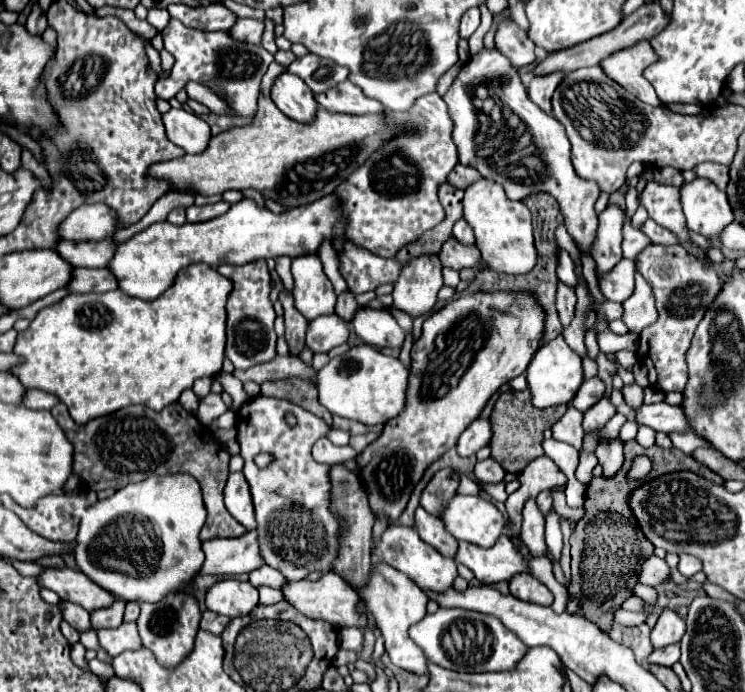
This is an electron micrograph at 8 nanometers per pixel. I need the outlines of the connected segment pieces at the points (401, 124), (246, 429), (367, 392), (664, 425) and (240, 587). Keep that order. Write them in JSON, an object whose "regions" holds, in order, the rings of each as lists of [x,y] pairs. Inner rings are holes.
{"regions":[[[[433,92],[417,98],[409,112],[387,112],[385,124],[395,128],[397,134],[385,140],[347,180],[335,188],[335,196],[341,202],[341,214],[345,218],[345,236],[355,246],[371,250],[381,258],[393,258],[395,252],[407,242],[417,240],[425,230],[437,226],[445,212],[437,198],[437,188],[447,180],[447,174],[457,164],[457,146],[453,142],[453,120],[443,98]]],[[[255,396],[247,400],[237,412],[235,412],[235,428],[237,428],[237,442],[241,446],[241,456],[245,460],[243,474],[251,486],[251,496],[255,504],[255,516],[257,516],[257,542],[259,542],[259,552],[265,564],[271,568],[279,570],[287,580],[303,580],[311,572],[331,572],[333,570],[333,560],[339,554],[339,520],[331,512],[331,480],[329,480],[329,468],[325,464],[319,464],[311,456],[311,446],[315,440],[323,438],[331,426],[315,416],[313,412],[281,398],[269,398],[269,396]],[[285,412],[293,412],[297,416],[295,426],[287,426],[285,422]],[[259,452],[269,452],[275,456],[275,462],[267,468],[257,468],[255,456]]],[[[369,344],[351,348],[347,354],[331,358],[325,368],[317,374],[319,380],[319,402],[337,416],[357,420],[363,424],[385,424],[405,410],[407,400],[407,366],[395,358],[379,352]]],[[[659,402],[659,404],[651,404],[651,406],[643,404],[637,410],[637,424],[649,426],[649,428],[653,428],[657,432],[665,432],[665,434],[695,432],[695,430],[691,430],[687,414],[683,412],[683,408],[671,406],[667,402]]],[[[227,578],[227,580],[215,582],[207,590],[205,604],[209,610],[217,614],[237,618],[237,616],[249,614],[253,606],[259,604],[259,594],[257,594],[257,588],[251,586],[249,582]]]]}

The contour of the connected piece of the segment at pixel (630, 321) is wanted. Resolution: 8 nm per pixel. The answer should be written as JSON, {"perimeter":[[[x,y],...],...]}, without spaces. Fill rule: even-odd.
{"perimeter":[[[639,272],[635,274],[635,290],[623,302],[623,308],[625,308],[623,322],[629,328],[629,332],[635,332],[635,334],[639,334],[645,326],[657,322],[657,318],[659,318],[653,292]]]}

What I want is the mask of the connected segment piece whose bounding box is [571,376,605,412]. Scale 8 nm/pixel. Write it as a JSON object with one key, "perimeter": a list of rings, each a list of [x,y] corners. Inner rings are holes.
{"perimeter":[[[595,376],[595,378],[585,380],[585,382],[581,384],[581,390],[577,392],[577,398],[573,398],[571,404],[573,404],[577,410],[585,412],[585,410],[589,410],[595,402],[599,402],[603,396],[605,396],[605,384],[603,384],[603,380],[601,380],[599,376]]]}

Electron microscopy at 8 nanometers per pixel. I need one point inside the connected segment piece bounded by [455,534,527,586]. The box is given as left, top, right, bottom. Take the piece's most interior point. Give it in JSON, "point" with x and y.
{"point":[490,565]}

